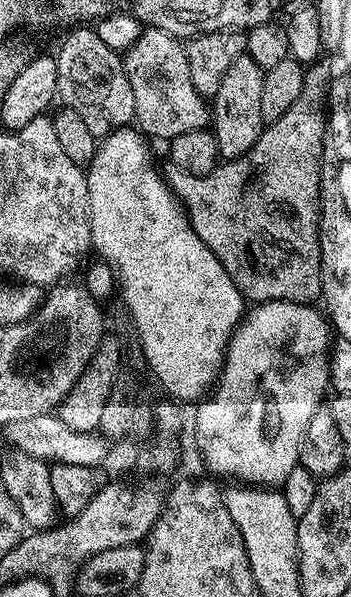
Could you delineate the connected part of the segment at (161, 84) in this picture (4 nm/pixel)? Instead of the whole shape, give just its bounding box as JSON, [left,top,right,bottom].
[124,28,211,140]

